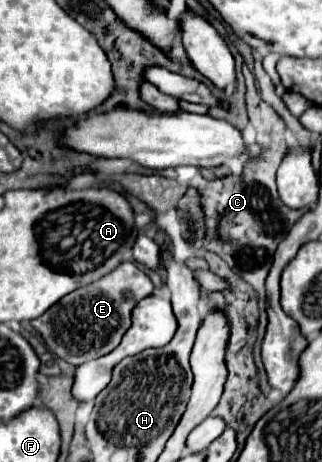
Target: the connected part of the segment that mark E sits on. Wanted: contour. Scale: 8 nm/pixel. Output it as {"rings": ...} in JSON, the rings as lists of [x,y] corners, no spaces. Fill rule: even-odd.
{"rings":[[[123,262],[101,280],[77,288],[61,298],[43,316],[31,320],[31,326],[43,336],[47,348],[55,356],[73,366],[79,366],[87,360],[109,354],[131,326],[131,310],[135,304],[153,292],[155,286],[149,276],[141,272],[133,262]]]}

